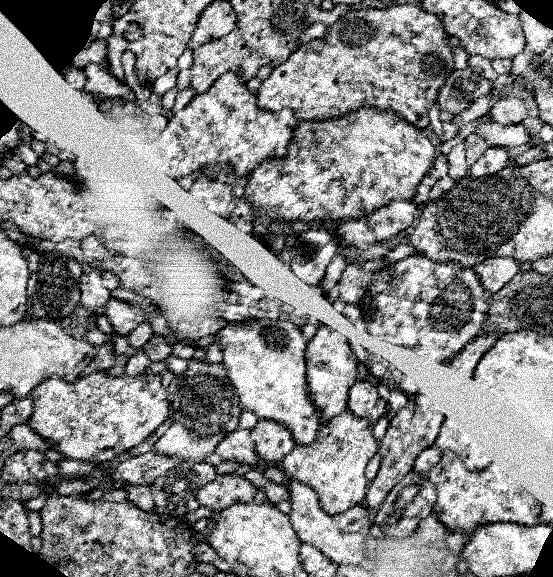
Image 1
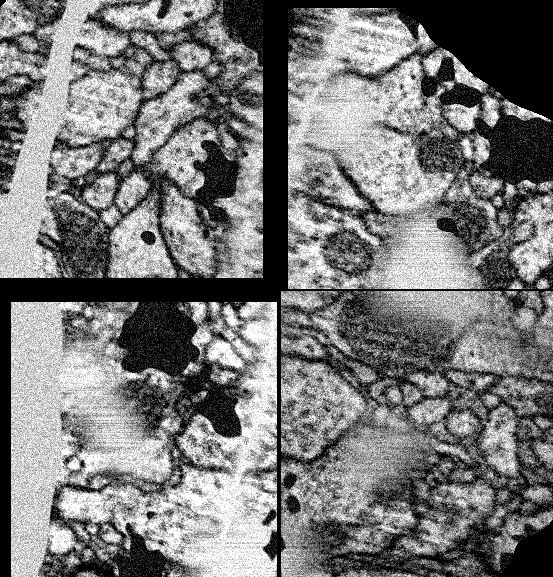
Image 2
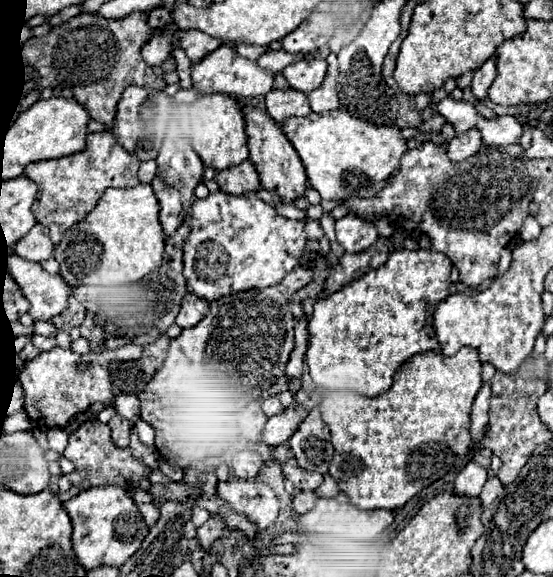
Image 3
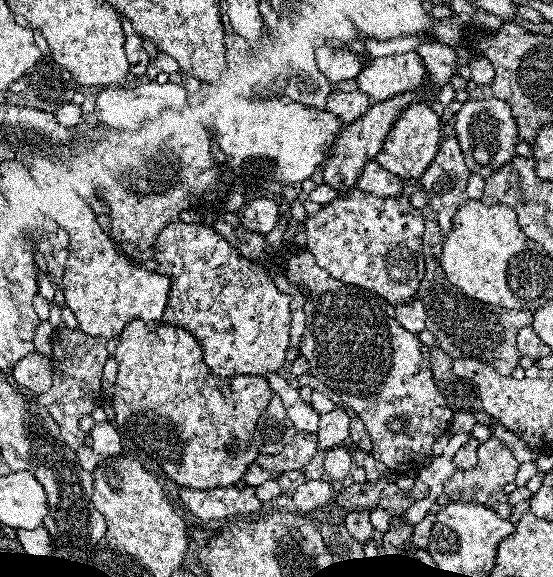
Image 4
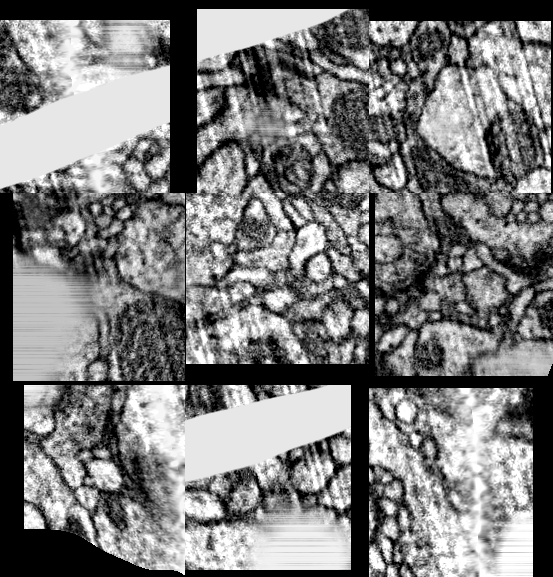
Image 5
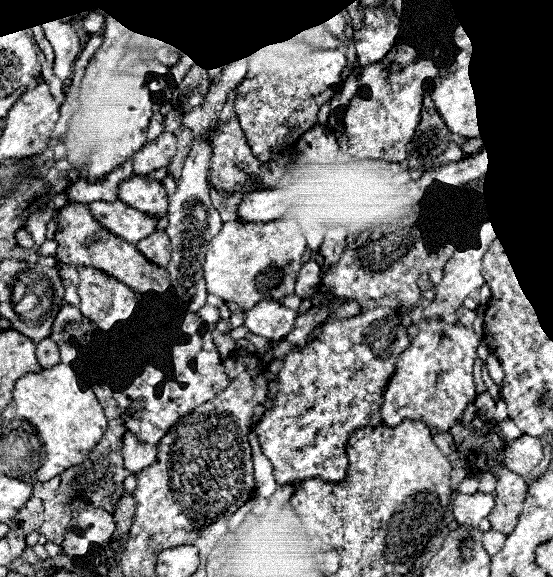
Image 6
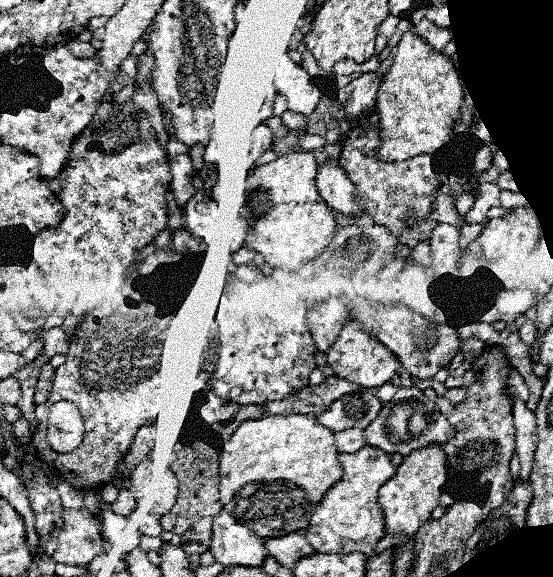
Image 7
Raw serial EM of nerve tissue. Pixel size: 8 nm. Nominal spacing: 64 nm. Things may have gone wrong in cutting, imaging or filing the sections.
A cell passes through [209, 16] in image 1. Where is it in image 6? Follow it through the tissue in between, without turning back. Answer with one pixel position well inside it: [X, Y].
[521, 455]

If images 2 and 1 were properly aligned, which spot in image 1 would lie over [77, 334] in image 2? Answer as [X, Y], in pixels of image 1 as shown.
[143, 362]

